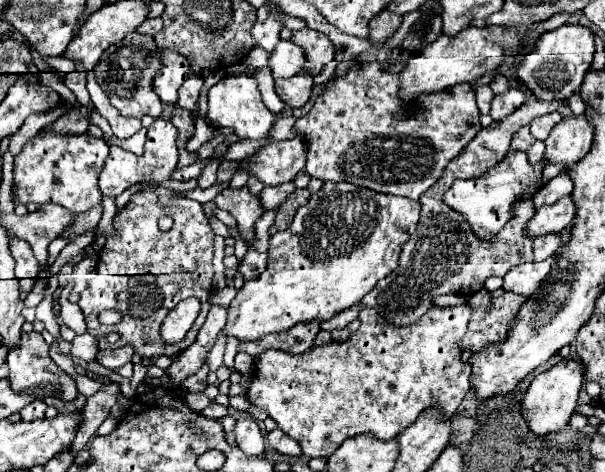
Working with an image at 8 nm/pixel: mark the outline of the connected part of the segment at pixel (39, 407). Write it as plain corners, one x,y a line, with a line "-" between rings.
34,400
34,402
30,402
28,406
24,406
24,408
20,410
24,422
32,422
32,420
44,418
44,412
46,412
46,404
44,404
44,400

